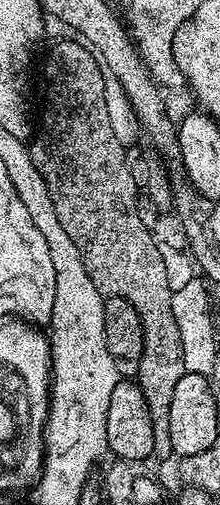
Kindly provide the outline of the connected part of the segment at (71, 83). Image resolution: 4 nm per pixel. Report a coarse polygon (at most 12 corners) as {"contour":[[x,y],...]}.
{"contour":[[54,41],[29,144],[105,298],[133,302],[154,455],[188,375],[105,69]]}

